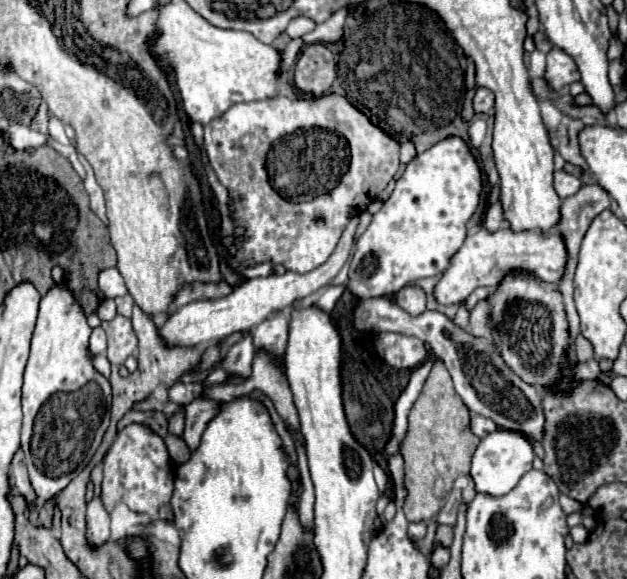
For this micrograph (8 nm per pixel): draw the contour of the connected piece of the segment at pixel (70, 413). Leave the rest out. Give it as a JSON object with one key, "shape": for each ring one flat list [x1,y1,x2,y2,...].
{"shape":[[52,268,54,286,42,296,22,384,22,450,32,488,40,502,62,492,94,456,110,422,110,382,92,368,88,338,92,328,68,286,68,272]]}

